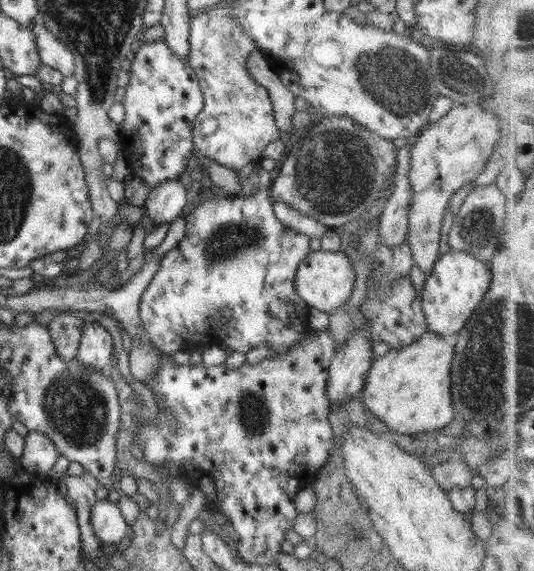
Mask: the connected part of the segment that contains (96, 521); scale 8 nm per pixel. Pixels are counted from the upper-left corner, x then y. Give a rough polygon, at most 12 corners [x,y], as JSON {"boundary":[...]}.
{"boundary":[[97,500],[91,525],[106,546],[131,531],[118,503]]}

